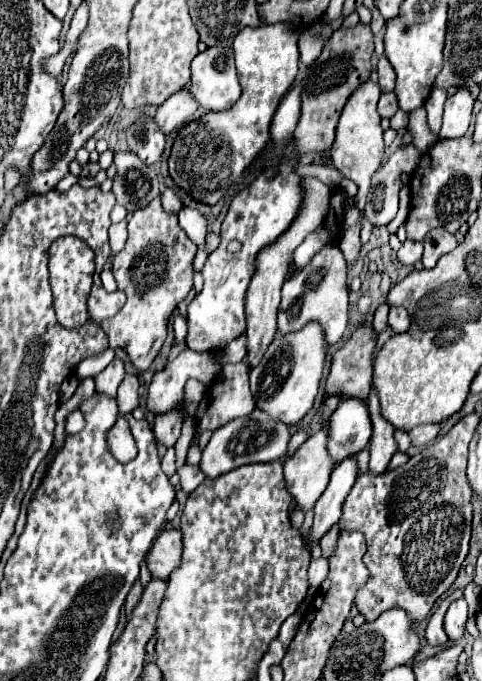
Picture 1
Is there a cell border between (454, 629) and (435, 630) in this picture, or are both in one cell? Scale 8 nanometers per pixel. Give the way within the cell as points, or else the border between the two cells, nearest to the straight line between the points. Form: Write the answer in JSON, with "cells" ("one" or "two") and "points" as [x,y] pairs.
{"cells":"two","points":[[449,639],[444,629],[446,611],[452,601],[464,597]]}

